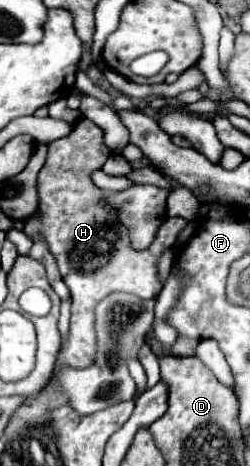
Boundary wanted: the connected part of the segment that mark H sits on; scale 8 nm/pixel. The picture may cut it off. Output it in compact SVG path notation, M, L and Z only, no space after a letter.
M79 119L73 127L73 131L67 137L55 139L49 145L49 153L47 153L47 161L43 165L43 169L39 171L39 197L41 197L41 217L37 221L33 221L31 225L25 225L25 233L29 237L33 237L37 231L43 233L45 241L49 243L51 253L57 259L61 277L65 281L65 285L71 291L71 329L69 329L69 341L65 345L65 349L59 353L59 361L57 361L57 369L59 371L61 365L71 365L71 367L87 367L93 365L95 355L97 355L97 331L95 331L95 307L101 299L105 299L107 295L115 293L115 291L123 291L123 293L131 293L139 299L153 299L157 297L157 293L161 291L161 283L155 271L155 261L161 255L163 249L169 249L177 243L179 233L187 227L187 219L183 217L169 217L165 221L165 225L159 229L153 245L145 251L133 251L129 247L129 237L123 229L123 225L117 223L115 213L107 211L105 207L99 205L101 199L101 189L97 189L89 177L91 171L101 169L103 163L109 157L109 147L103 141L103 131L89 119Z

